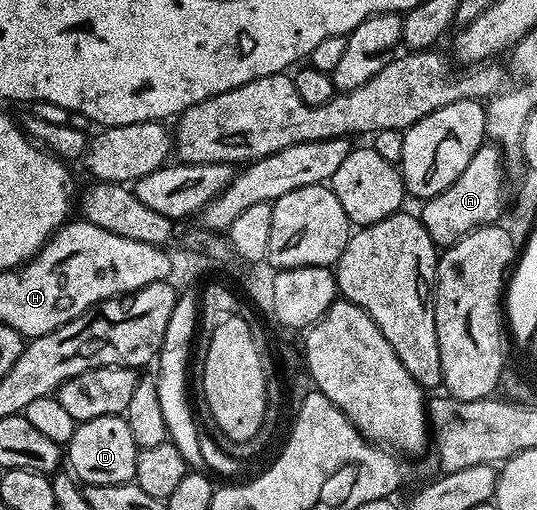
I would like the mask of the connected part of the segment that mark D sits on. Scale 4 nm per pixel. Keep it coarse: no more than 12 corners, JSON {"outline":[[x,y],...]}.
{"outline":[[123,414],[80,422],[65,444],[86,485],[135,476],[139,445]]}

